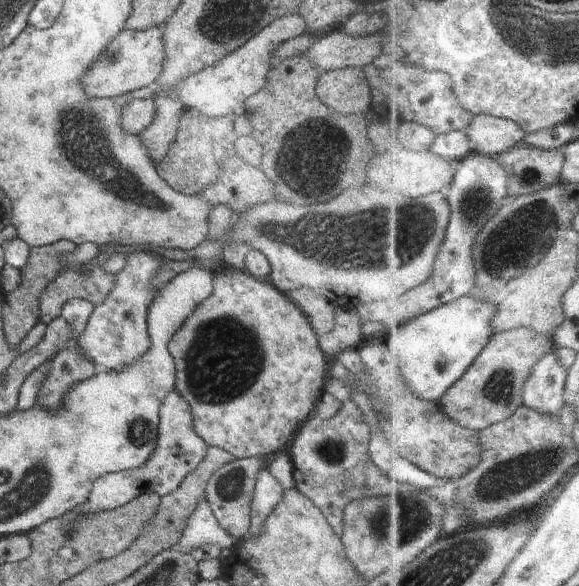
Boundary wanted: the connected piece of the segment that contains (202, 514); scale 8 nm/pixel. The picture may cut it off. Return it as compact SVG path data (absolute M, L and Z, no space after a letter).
M204 500L188 519L187 527L176 548L183 553L191 554L191 550L206 543L219 546L221 550L232 550L234 547L241 549L245 545L245 540L238 540L228 534L218 524L208 502Z

